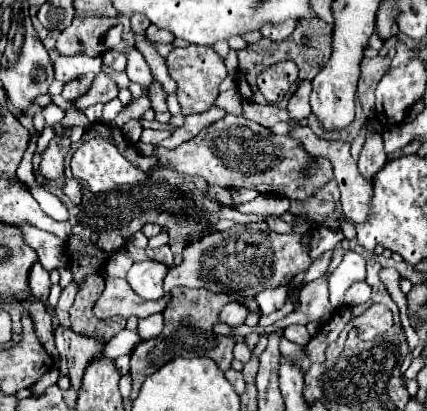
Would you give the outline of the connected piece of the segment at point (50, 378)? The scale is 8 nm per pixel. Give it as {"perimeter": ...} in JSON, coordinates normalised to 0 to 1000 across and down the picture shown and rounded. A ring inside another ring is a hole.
{"perimeter":[[[122,895],[122,900],[112,900],[80,939],[75,939],[75,959],[94,959],[94,954],[103,954],[112,939],[122,939],[122,934],[131,934],[131,925],[136,925],[136,895]]]}

